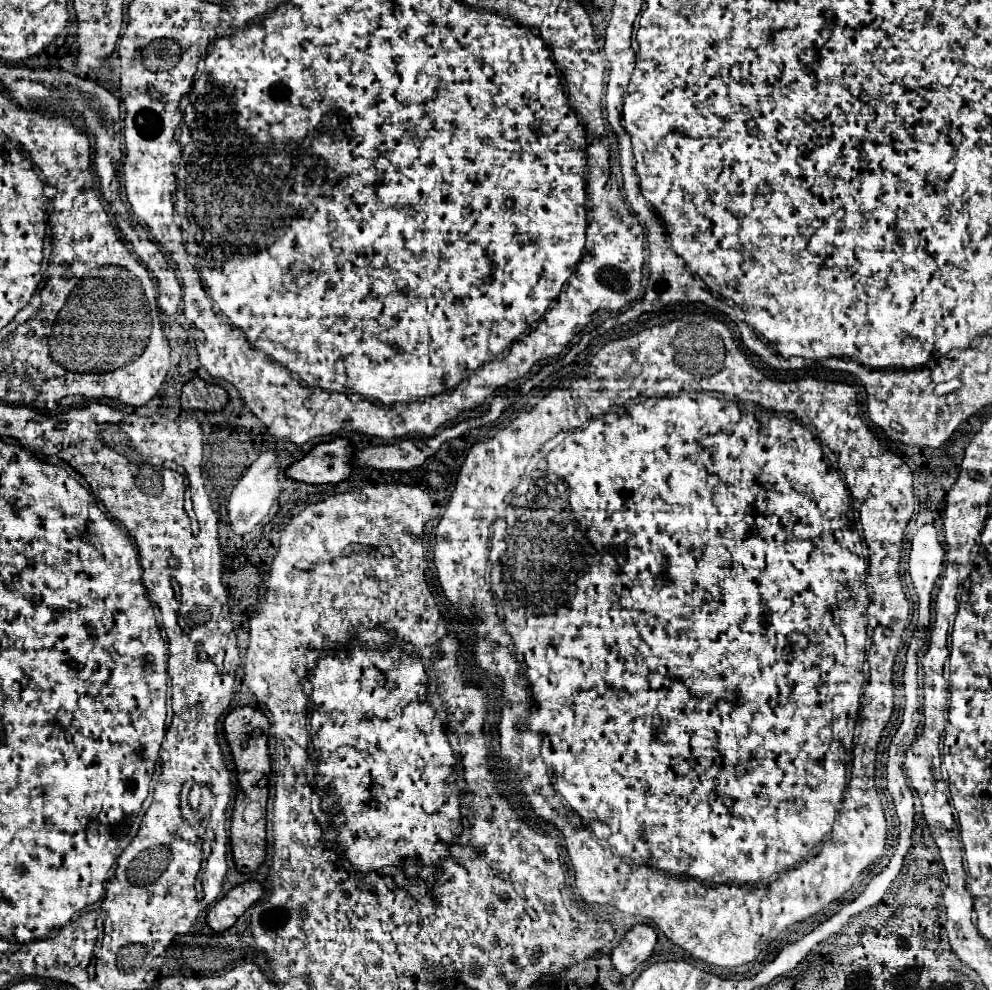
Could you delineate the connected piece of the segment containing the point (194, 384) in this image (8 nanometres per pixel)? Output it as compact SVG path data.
M191 378L183 386L183 394L181 394L181 408L183 410L213 412L213 410L225 408L227 402L229 402L229 394L223 386L209 384L201 378Z

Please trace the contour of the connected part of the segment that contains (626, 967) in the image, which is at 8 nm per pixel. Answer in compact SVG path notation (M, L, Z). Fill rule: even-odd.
M649 924L633 926L631 930L625 932L623 940L613 948L611 952L613 966L621 974L631 974L639 964L643 964L651 956L655 942L657 942L655 930Z

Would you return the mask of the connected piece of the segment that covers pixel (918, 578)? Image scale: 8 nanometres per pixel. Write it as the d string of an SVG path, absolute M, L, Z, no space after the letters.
M925 524L917 530L911 540L909 552L909 574L919 596L919 624L929 626L929 606L931 592L941 576L945 558L945 546L939 540L939 528L935 524Z

